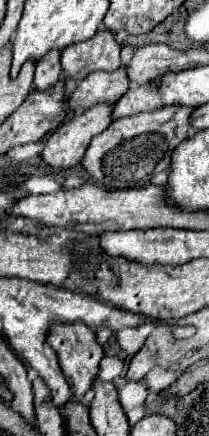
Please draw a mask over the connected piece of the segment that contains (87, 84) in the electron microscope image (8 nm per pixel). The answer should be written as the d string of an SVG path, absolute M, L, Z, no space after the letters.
M121 66L113 72L97 70L91 72L87 78L83 78L75 92L69 98L69 108L73 112L81 112L95 102L117 102L129 88L129 76L127 68Z

